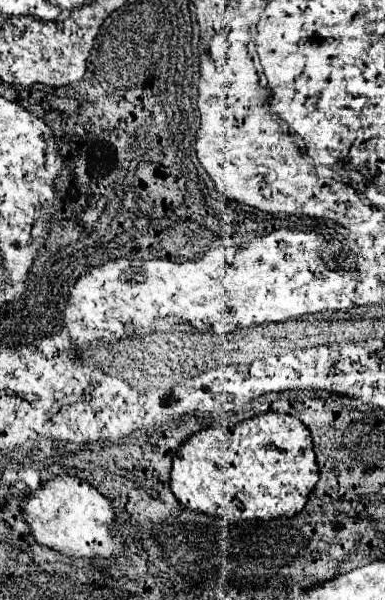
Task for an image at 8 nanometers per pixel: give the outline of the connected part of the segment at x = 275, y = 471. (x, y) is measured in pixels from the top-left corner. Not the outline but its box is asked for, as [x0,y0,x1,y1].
[171,413,319,523]

